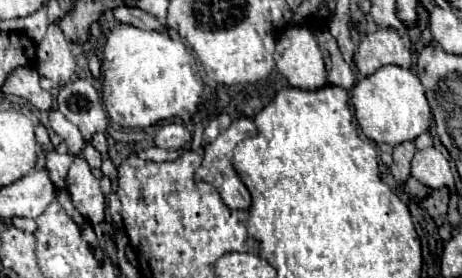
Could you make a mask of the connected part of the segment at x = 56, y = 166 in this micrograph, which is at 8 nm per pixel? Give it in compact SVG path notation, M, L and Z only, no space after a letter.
M55 151L47 153L47 169L51 173L53 183L59 189L67 187L67 169L71 167L71 163L73 163L73 155L71 153L65 153L65 155L59 155Z

